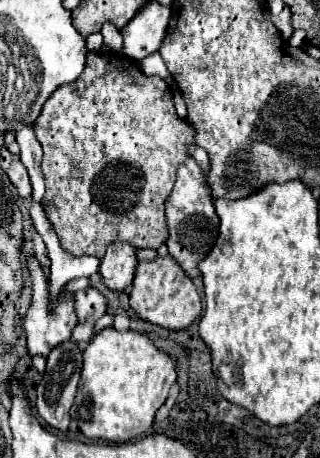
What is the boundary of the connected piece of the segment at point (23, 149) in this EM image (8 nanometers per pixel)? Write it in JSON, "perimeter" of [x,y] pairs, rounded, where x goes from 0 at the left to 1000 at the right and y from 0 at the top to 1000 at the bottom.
{"perimeter":[[[100,275],[69,279],[50,293],[50,310],[63,314],[63,345],[69,358],[81,362],[88,380],[94,380],[97,404],[106,410],[100,432],[113,441],[125,441],[138,428],[138,384],[131,384],[131,367],[125,367],[125,349],[131,349],[131,319],[106,293]]]}

